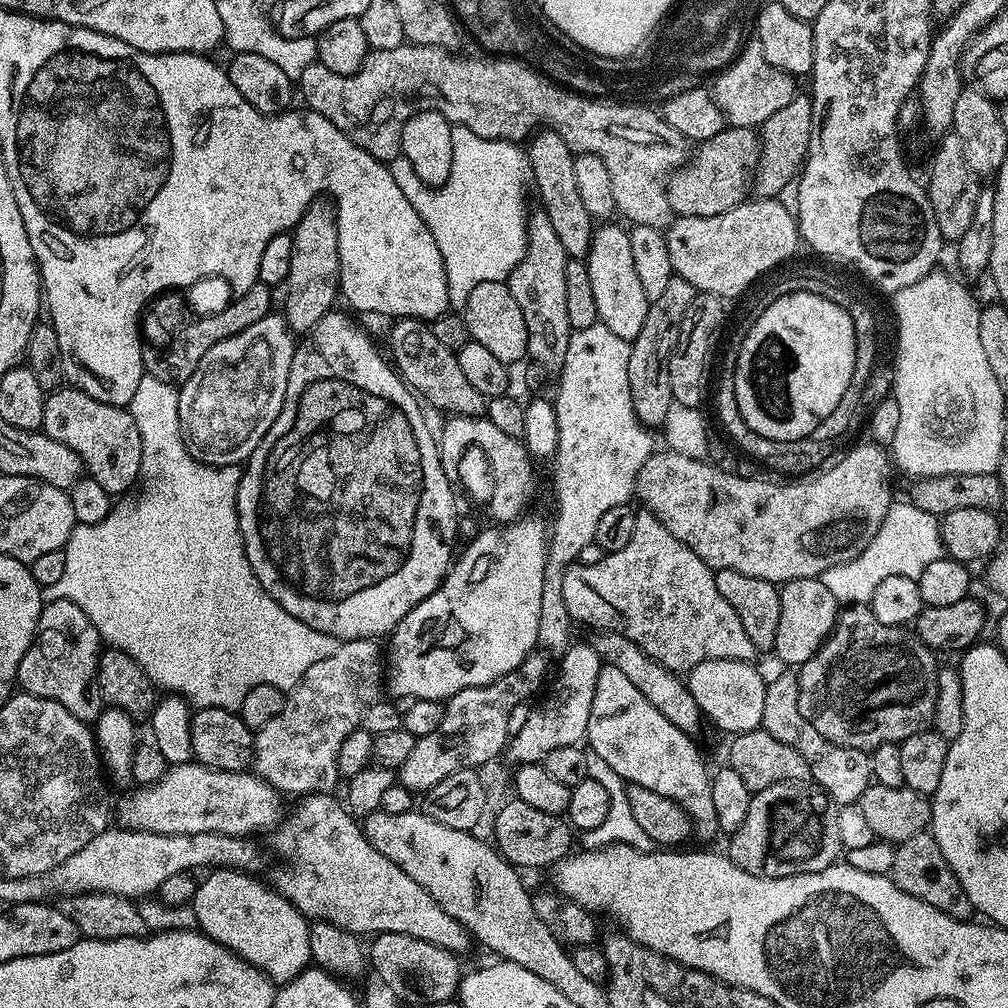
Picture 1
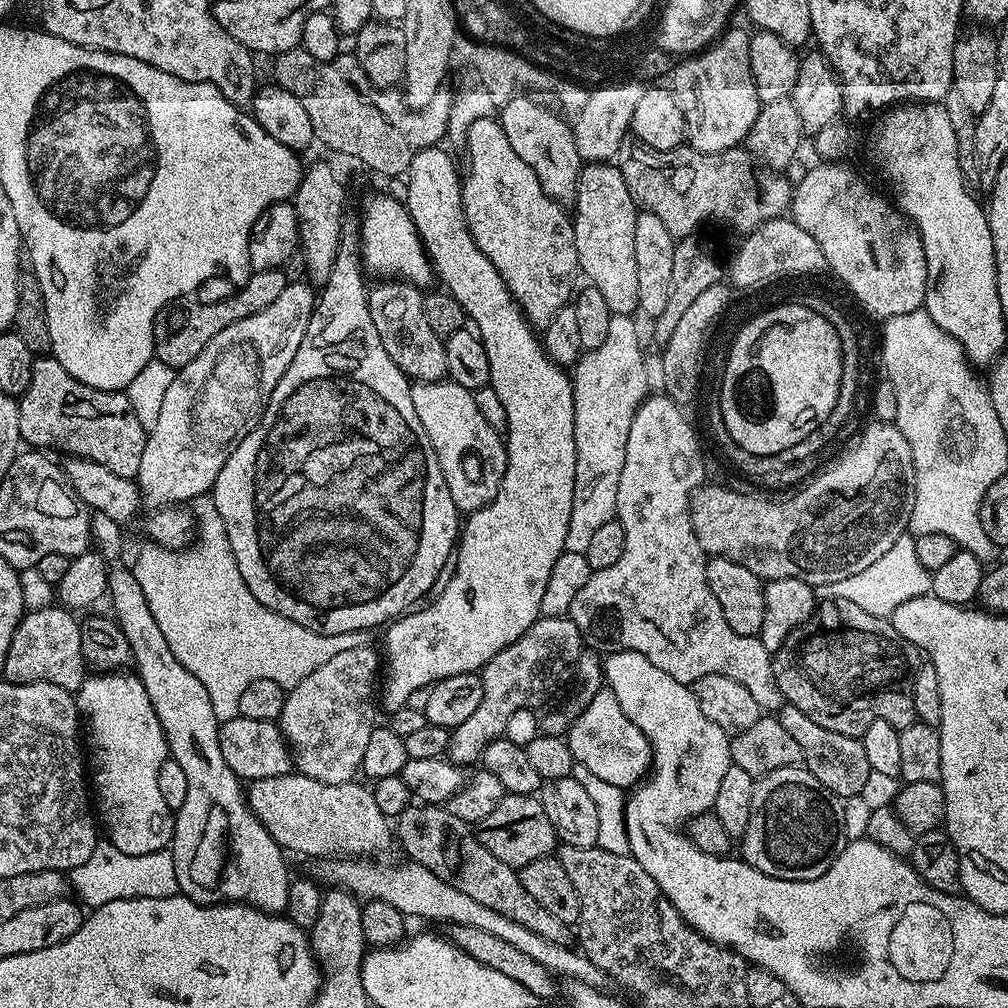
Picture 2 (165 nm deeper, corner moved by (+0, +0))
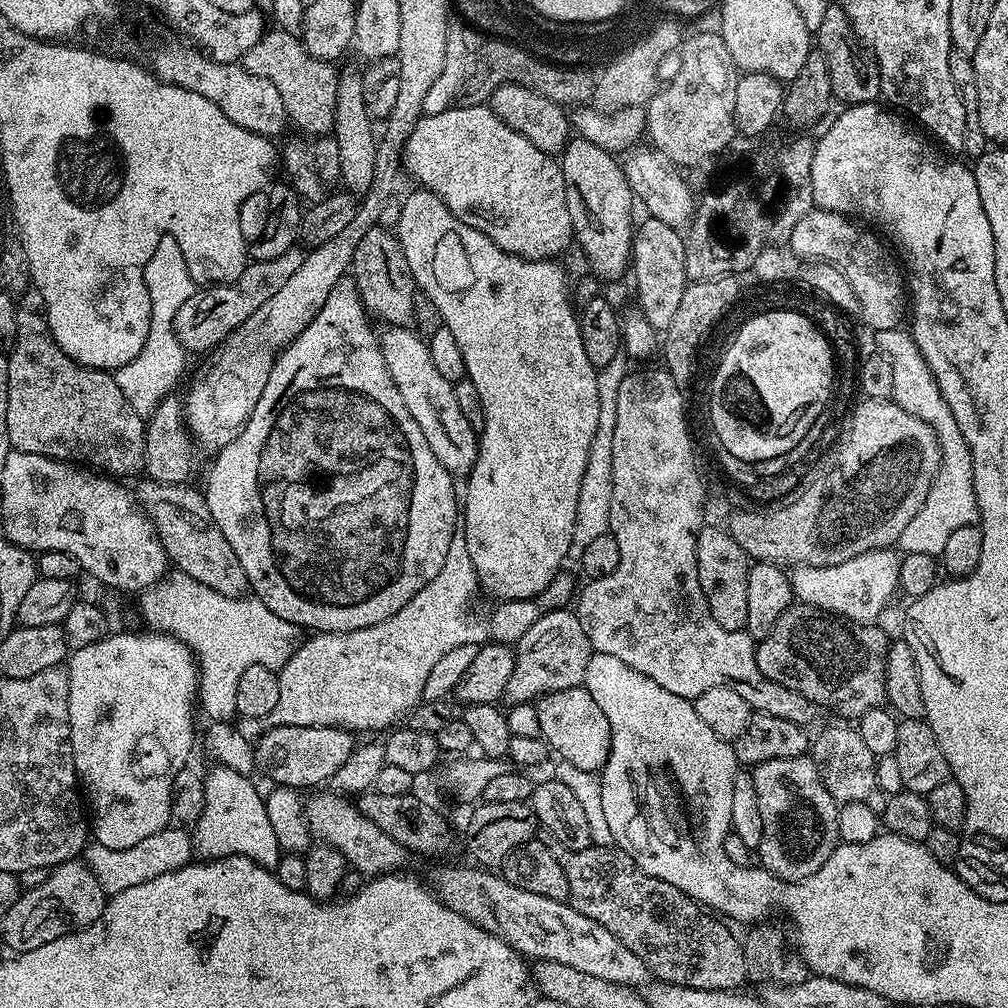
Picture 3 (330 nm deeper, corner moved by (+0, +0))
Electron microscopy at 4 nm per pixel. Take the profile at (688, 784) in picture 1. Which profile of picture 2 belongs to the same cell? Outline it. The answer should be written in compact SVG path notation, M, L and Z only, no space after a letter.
M607 686L599 688L593 700L577 714L568 728L566 739L577 764L625 790L640 784L652 767L651 744L646 734L626 716L618 698Z

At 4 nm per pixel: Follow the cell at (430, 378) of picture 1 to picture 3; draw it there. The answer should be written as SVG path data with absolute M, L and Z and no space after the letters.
M384 226L371 228L354 250L350 276L356 281L365 312L377 321L385 320L383 323L388 326L408 326L413 323L414 294L418 289L395 231L388 229L387 232Z

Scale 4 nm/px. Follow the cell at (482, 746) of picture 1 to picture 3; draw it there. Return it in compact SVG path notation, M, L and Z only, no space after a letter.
M567 607L542 615L514 645L514 651L514 674L510 674L510 682L506 682L504 691L504 700L509 705L531 704L546 694L581 687L593 654L586 630L582 630L582 622L575 611Z

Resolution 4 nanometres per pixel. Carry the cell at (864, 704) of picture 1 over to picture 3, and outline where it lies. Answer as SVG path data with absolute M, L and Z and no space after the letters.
M793 603L786 609L782 618L774 622L770 634L756 644L758 670L774 682L805 696L817 709L829 708L840 716L858 718L866 710L874 710L885 703L886 694L886 654L890 643L882 629L875 623L857 624L855 620L845 620L843 616L834 616L808 604Z

